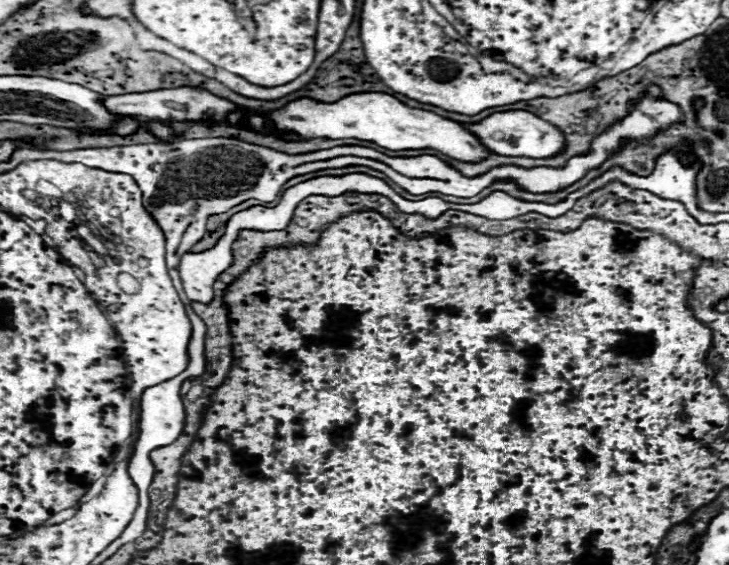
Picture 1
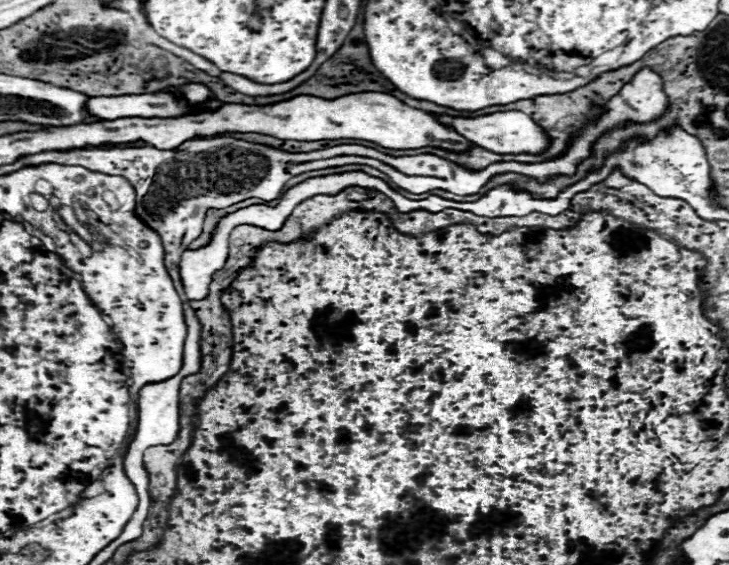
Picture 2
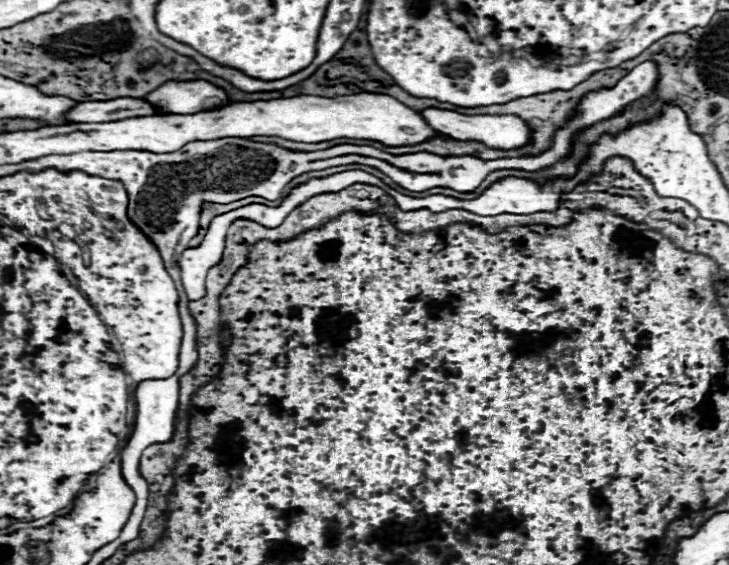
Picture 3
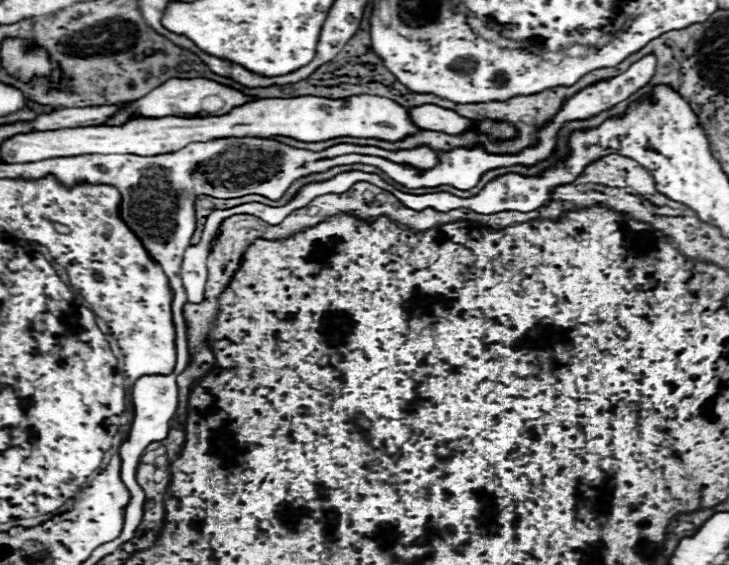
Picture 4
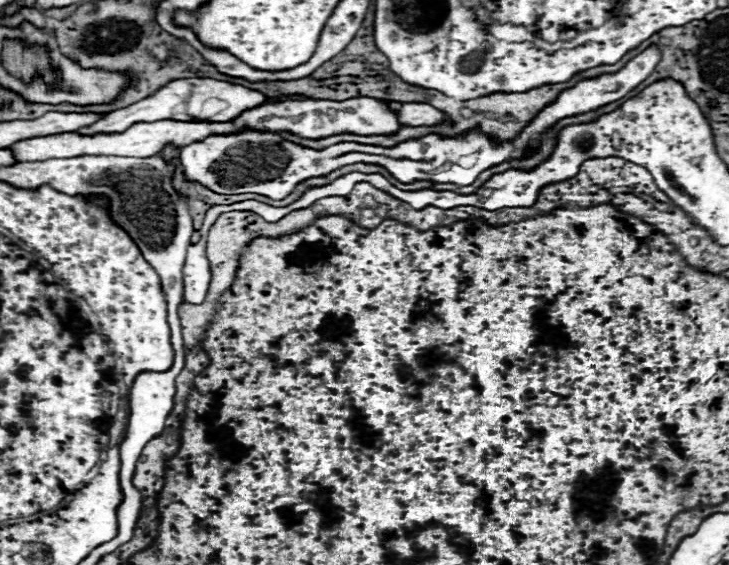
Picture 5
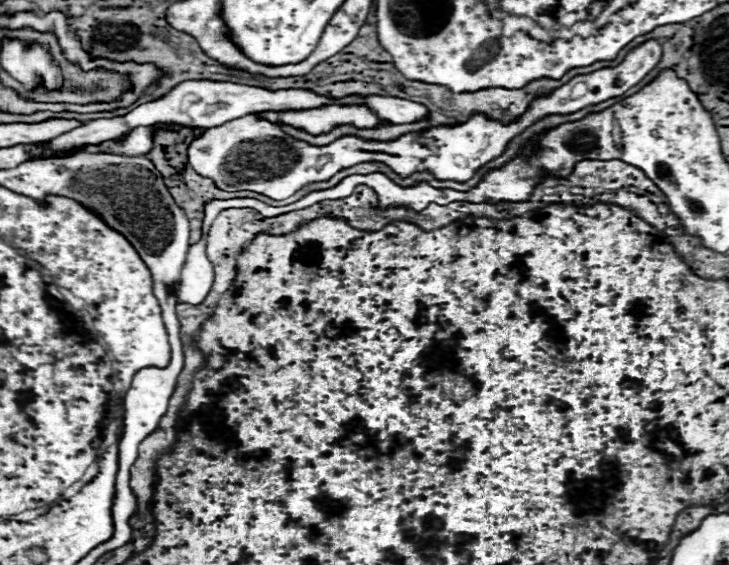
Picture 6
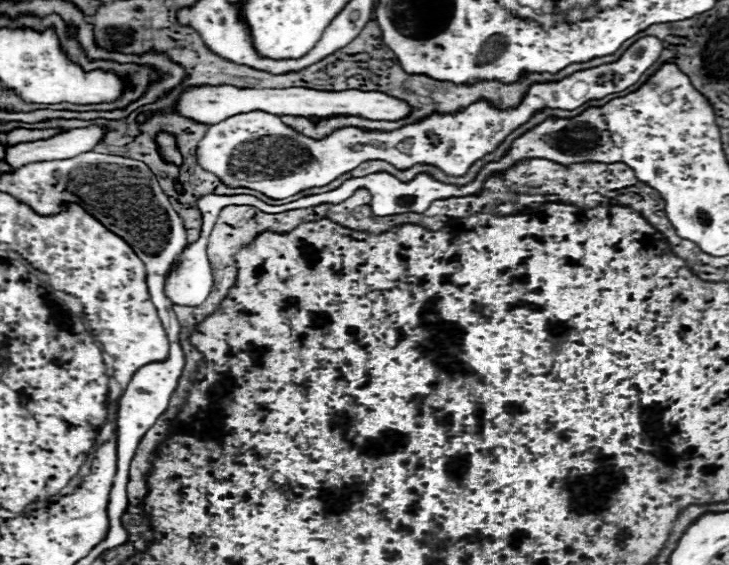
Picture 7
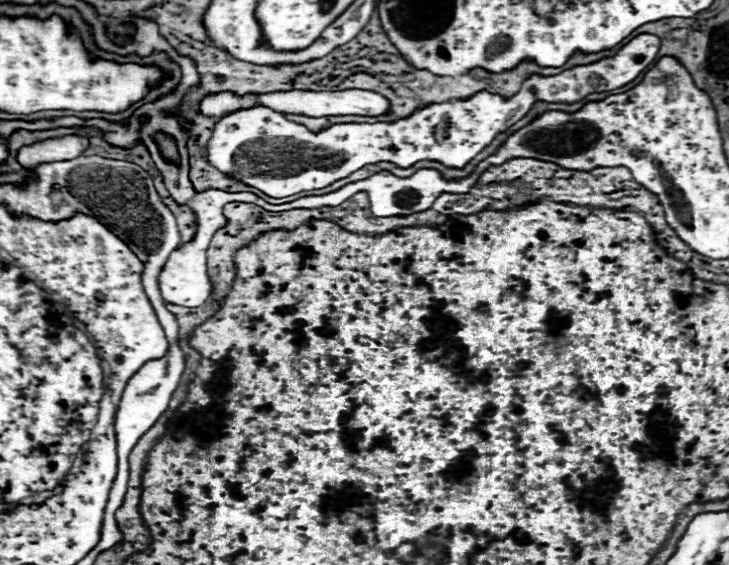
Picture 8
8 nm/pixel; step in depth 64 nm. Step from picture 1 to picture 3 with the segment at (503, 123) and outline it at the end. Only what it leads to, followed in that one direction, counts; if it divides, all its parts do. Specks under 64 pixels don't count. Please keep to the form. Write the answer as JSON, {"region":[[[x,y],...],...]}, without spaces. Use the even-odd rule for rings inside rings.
{"region":[[[426,108],[422,110],[422,116],[426,118],[426,122],[436,128],[438,132],[452,136],[456,140],[474,140],[474,142],[482,142],[488,148],[494,150],[512,150],[512,148],[522,148],[526,146],[532,136],[530,136],[530,126],[526,124],[526,120],[518,118],[518,116],[464,116],[458,112],[450,112],[450,110],[436,110],[436,108]]]}

